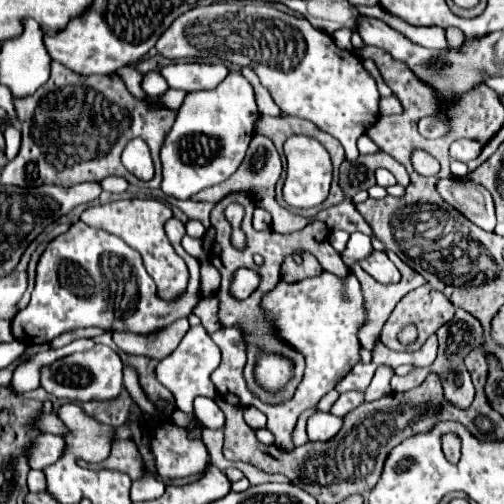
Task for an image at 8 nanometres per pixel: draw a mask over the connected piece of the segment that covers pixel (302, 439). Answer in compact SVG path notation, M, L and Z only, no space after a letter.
M310 408L310 410L306 410L306 412L298 418L298 424L296 424L296 428L294 428L294 444L296 444L296 446L302 446L302 444L306 444L306 442L308 442L306 422L308 422L310 414L316 414L316 412L318 412L316 408Z

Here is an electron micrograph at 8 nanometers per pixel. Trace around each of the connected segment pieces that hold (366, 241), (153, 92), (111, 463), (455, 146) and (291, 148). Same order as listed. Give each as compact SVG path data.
M354 232L346 244L346 250L342 252L342 260L352 266L354 262L360 262L362 258L370 256L372 254L372 238L366 236L366 234L360 234L360 232Z
M150 74L148 80L146 80L146 76L144 76L142 88L146 90L148 96L164 96L164 94L168 92L170 86L166 84L166 80L164 80L160 74Z
M118 440L116 444L112 444L110 456L100 464L88 464L84 460L78 460L78 466L90 468L90 470L104 470L104 468L118 470L118 472L128 474L133 481L142 478L145 473L142 454L138 452L132 440Z
M454 140L450 146L450 158L452 160L460 160L460 162L470 162L474 160L482 150L482 144L476 140Z
M290 136L284 144L284 154L288 162L286 180L282 186L284 202L298 210L320 206L328 198L330 184L332 184L332 164L324 146L316 138L310 138L310 136Z

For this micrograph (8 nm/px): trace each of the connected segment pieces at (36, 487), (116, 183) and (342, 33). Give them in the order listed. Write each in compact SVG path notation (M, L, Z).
M32 470L30 476L27 476L27 486L30 492L42 492L46 490L46 476L42 470Z
M110 176L110 178L102 180L102 188L108 190L108 192L126 192L128 186L130 184L124 178L118 178L118 176Z
M342 28L333 33L332 38L338 46L338 48L342 48L343 50L353 50L353 46L351 44L351 36L352 31L348 28Z

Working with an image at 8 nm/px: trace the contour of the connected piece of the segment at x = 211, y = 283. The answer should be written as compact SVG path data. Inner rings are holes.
M202 262L200 268L200 284L202 284L202 294L214 294L220 288L220 272L214 268L212 262Z

